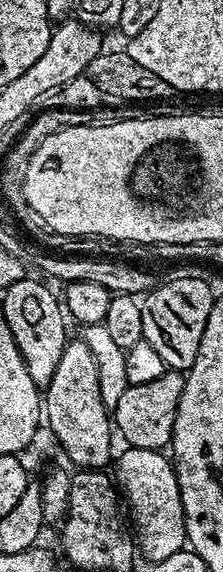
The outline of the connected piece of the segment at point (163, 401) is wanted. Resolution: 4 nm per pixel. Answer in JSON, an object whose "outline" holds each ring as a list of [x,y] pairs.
{"outline":[[[170,368],[150,384],[127,386],[113,411],[113,426],[118,437],[120,434],[128,447],[166,451],[171,445],[173,424],[177,420],[177,408],[184,388],[184,371]]]}

